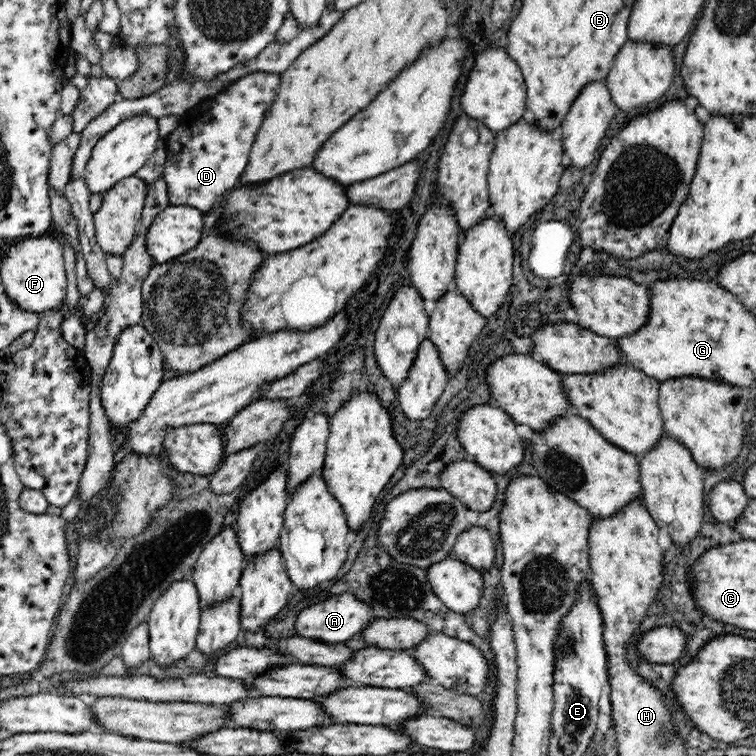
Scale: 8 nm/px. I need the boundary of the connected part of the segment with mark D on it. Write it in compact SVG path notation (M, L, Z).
M255 72L239 78L217 95L197 104L180 116L176 128L165 138L166 162L163 179L167 185L170 205L189 205L203 214L217 211L238 186L240 176L248 164L250 148L255 136L280 88L281 75Z

